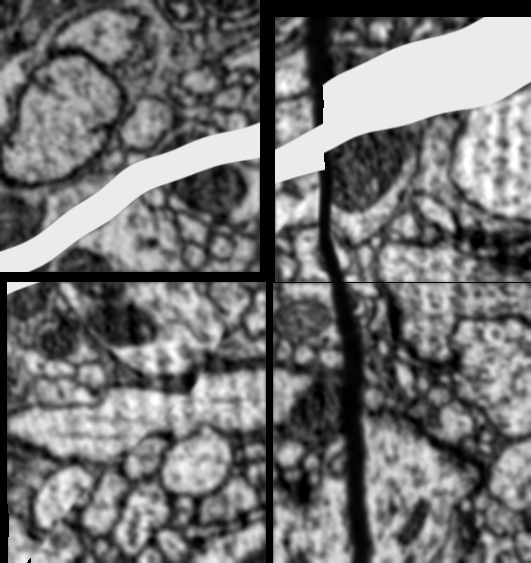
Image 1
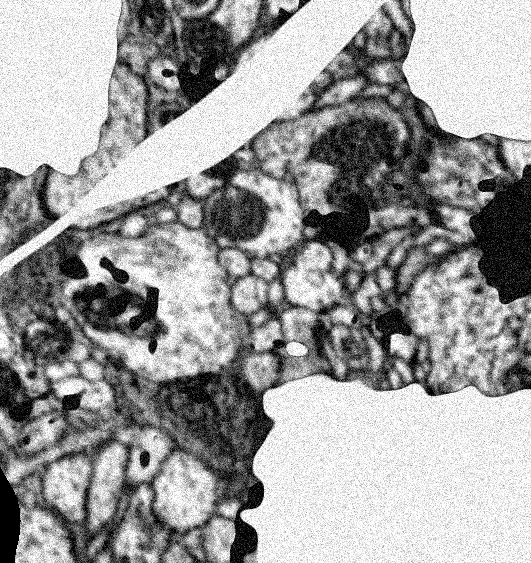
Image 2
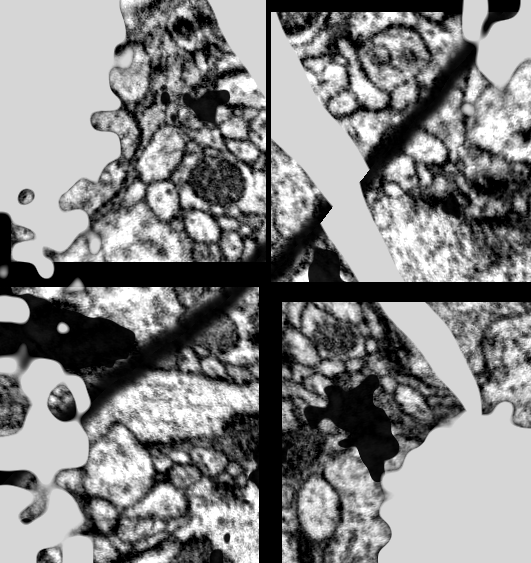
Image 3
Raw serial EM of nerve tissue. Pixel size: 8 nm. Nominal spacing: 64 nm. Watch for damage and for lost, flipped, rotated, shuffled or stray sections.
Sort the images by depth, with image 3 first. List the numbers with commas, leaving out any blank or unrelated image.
3, 1, 2

